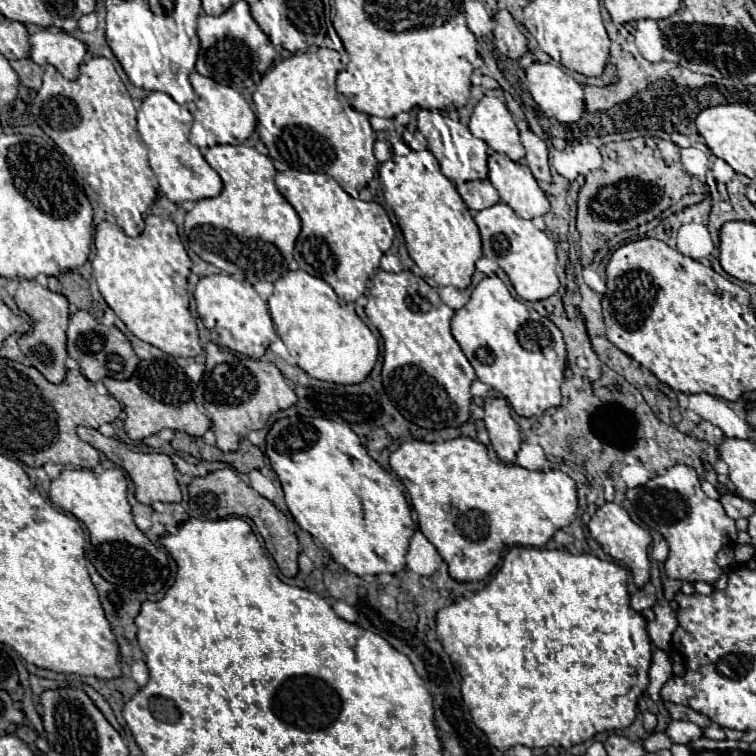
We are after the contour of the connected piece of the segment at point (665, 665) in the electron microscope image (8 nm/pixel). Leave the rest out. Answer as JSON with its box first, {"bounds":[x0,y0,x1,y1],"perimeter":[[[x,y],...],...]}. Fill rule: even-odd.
{"bounds":[648,649,672,701],"perimeter":[[[656,649],[652,655],[652,665],[648,671],[650,677],[650,685],[648,685],[648,695],[652,697],[652,701],[660,699],[660,689],[662,685],[672,677],[672,663],[666,651]]]}

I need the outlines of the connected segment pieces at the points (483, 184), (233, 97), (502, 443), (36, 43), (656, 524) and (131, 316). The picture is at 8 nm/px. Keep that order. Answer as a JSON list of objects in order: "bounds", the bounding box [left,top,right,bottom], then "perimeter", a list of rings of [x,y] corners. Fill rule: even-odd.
[{"bounds":[456,179,500,211],"perimeter":[[[484,179],[484,181],[466,181],[466,183],[458,185],[456,189],[462,195],[464,203],[474,211],[482,211],[482,209],[492,207],[500,201],[498,191],[492,187],[492,183],[488,179]]]},{"bounds":[190,73,256,145],"perimeter":[[[192,73],[190,75],[190,83],[198,95],[198,113],[196,117],[200,119],[202,127],[210,133],[214,133],[214,141],[216,143],[228,143],[228,145],[240,145],[244,143],[252,133],[254,133],[254,127],[256,127],[256,117],[250,109],[250,105],[244,101],[244,97],[234,91],[232,87],[228,85],[220,85],[200,73]]]},{"bounds":[484,397,522,463],"perimeter":[[[488,397],[484,403],[484,411],[486,411],[484,423],[498,459],[504,463],[514,463],[516,453],[522,445],[522,437],[520,437],[518,423],[512,419],[506,399]]]},{"bounds":[30,29,86,79],"perimeter":[[[42,29],[30,35],[30,59],[38,65],[54,65],[64,79],[78,77],[78,65],[86,55],[86,45],[66,31]]]},{"bounds":[628,465,737,583],"perimeter":[[[674,465],[666,471],[666,475],[658,475],[650,479],[642,487],[628,489],[628,499],[634,505],[636,515],[652,529],[660,531],[670,547],[670,555],[664,563],[668,577],[680,581],[706,581],[716,583],[722,575],[722,567],[716,563],[716,553],[720,547],[732,543],[732,535],[728,531],[737,531],[735,520],[726,515],[722,503],[710,499],[702,487],[700,477],[694,467]]]},{"bounds":[92,217,202,357],"perimeter":[[[146,217],[146,229],[138,237],[128,237],[110,219],[96,227],[96,257],[92,275],[110,309],[142,341],[174,357],[196,357],[202,353],[198,327],[188,309],[188,275],[192,261],[182,245],[172,219]]]}]

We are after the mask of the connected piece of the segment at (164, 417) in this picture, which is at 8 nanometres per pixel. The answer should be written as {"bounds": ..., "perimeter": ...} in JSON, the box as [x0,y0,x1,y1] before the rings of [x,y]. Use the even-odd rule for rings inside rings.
{"bounds":[102,357,210,439],"perimeter":[[[174,357],[140,361],[136,373],[130,379],[116,381],[106,377],[102,383],[106,385],[108,393],[124,405],[124,431],[130,439],[146,439],[166,427],[172,431],[184,431],[192,437],[202,437],[210,429],[210,419],[196,407],[188,387],[188,377]]]}

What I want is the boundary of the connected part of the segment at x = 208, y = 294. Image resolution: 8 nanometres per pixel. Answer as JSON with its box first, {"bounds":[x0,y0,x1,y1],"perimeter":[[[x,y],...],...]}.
{"bounds":[194,273,278,359],"perimeter":[[[226,273],[208,275],[198,281],[194,299],[204,327],[216,337],[222,347],[260,359],[266,353],[268,345],[278,339],[272,317],[268,313],[268,303],[254,291],[248,281],[238,281]]]}

